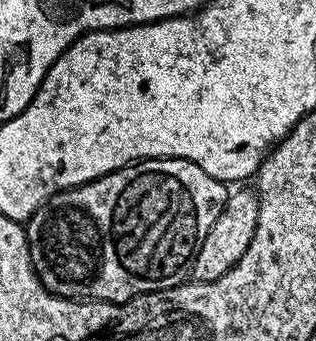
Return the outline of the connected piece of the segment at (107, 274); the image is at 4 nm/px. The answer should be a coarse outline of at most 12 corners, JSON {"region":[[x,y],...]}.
{"region":[[178,157],[63,189],[25,225],[70,299],[173,289],[229,194]]}

